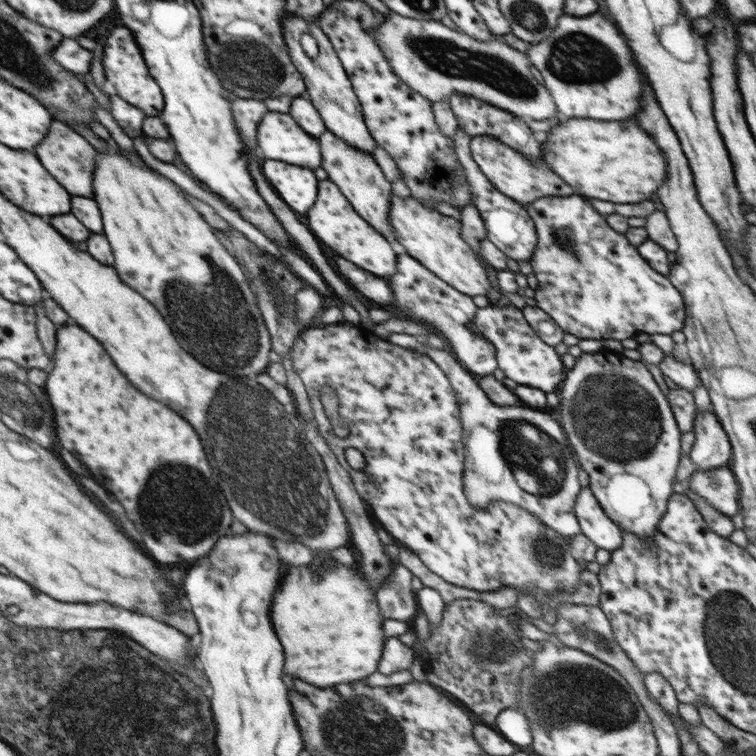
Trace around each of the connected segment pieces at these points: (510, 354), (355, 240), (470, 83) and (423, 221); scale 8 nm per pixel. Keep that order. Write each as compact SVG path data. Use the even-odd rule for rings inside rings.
M514 305L478 308L471 328L474 332L484 335L496 351L497 365L508 378L518 384L540 388L544 392L554 392L558 384L564 380L564 364L561 356L556 353L553 346L546 344L538 333L528 324L522 310Z
M324 180L318 184L318 200L308 212L308 228L332 250L336 250L342 258L354 262L362 270L368 270L376 276L390 276L396 270L397 254L388 240L380 234L364 218L356 214L356 210L350 206L346 196L334 186L334 182Z
M394 11L385 17L386 20L374 30L375 43L380 47L394 74L414 93L422 95L432 103L451 99L456 93L467 95L488 105L494 104L496 108L511 112L514 116L528 116L532 120L548 120L558 116L558 108L550 92L532 74L530 66L533 64L530 64L527 53L510 47L502 38L479 41L464 32L447 28L441 22L408 18Z
M393 194L390 197L389 223L396 241L405 248L405 252L418 259L418 262L438 275L438 278L462 294L471 297L488 295L488 290L492 286L484 262L475 256L470 245L462 239L460 221L432 207L424 206L417 198L400 198Z

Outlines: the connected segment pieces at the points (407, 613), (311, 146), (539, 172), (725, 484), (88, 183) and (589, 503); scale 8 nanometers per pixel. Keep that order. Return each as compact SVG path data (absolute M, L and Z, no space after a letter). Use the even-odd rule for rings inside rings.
M395 562L392 575L378 590L378 608L384 618L392 620L410 620L418 614L419 608L412 595L411 581L415 578L405 566Z
M268 112L258 124L258 146L264 158L294 166L321 166L319 139L308 136L288 114Z
M473 136L469 147L473 159L477 162L479 169L490 179L490 182L499 191L522 205L526 206L537 198L574 194L574 190L564 180L560 180L544 162L534 162L532 158L526 158L517 150L501 143L496 137Z
M729 466L706 472L696 471L681 486L702 496L712 509L726 517L731 518L741 511L738 481Z
M54 119L54 130L50 130L50 138L46 138L42 146L38 146L36 154L38 158L42 158L42 162L46 162L46 170L50 170L50 174L54 174L54 178L58 178L58 182L62 182L66 190L70 190L70 194L84 198L94 196L92 178L98 162L98 152L66 123Z
M583 487L577 496L575 514L581 526L581 533L587 536L597 548L612 552L623 543L623 532L604 513L589 487Z

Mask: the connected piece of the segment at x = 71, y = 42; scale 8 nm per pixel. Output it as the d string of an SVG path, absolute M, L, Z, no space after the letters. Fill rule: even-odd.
M63 39L52 52L52 57L64 68L75 74L84 75L90 73L90 62L94 58L91 50L83 48L77 39Z

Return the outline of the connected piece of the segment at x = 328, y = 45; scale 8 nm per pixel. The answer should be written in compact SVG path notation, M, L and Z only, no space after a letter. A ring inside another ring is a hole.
M298 15L286 16L282 20L282 29L291 61L304 79L304 84L307 88L305 97L308 98L309 102L320 113L328 131L334 133L338 138L344 140L344 142L350 143L350 146L372 155L377 142L367 129L367 124L364 122L362 105L354 93L349 74L345 71L341 60L338 58L333 44L317 25L312 24L312 22L306 22L304 18L298 17ZM304 34L309 34L316 40L318 56L312 56L311 58L306 54L306 50L302 48L300 40L302 40Z

